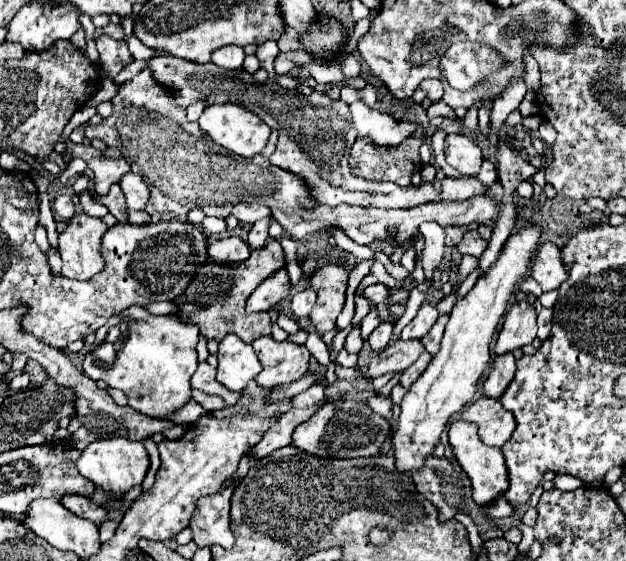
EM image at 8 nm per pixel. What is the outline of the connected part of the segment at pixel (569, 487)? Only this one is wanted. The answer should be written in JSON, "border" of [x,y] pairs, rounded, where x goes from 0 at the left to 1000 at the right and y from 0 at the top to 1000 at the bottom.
{"border":[[[890,847],[890,850],[883,854],[883,861],[887,861],[887,868],[896,872],[896,875],[919,875],[922,868],[928,868],[925,854],[919,854],[919,850],[912,850],[912,847]]]}

